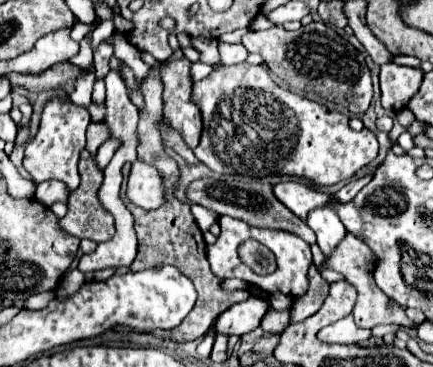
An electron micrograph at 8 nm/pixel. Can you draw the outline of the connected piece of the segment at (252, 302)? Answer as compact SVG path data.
M248 297L242 303L232 305L216 319L216 331L224 335L244 335L254 331L268 311L268 301L260 297Z

